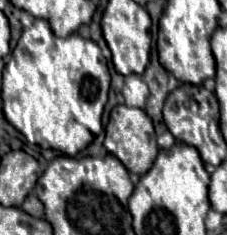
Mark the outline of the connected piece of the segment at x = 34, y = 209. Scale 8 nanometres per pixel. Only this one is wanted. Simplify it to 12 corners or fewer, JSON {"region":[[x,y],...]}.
{"region":[[33,193],[21,209],[35,219],[43,217],[43,205]]}

